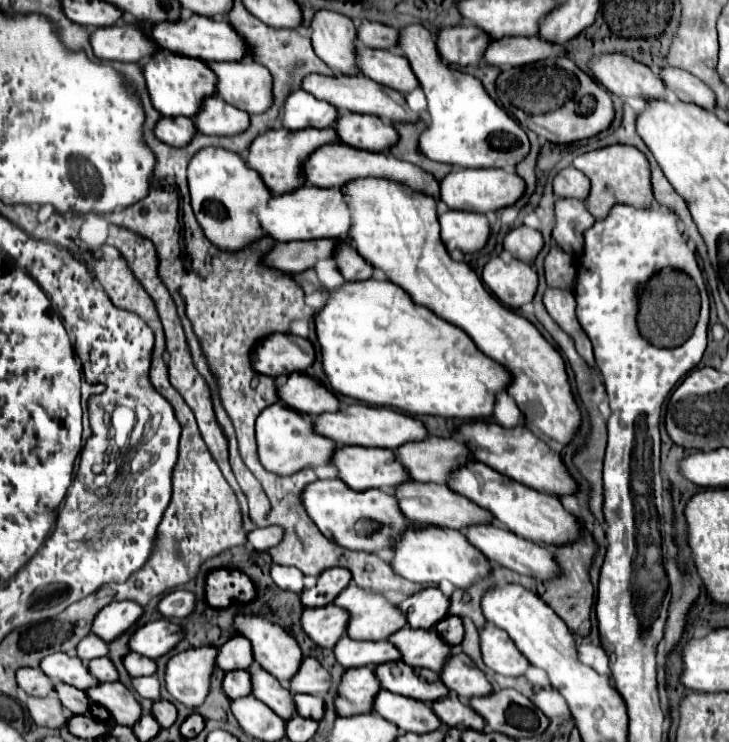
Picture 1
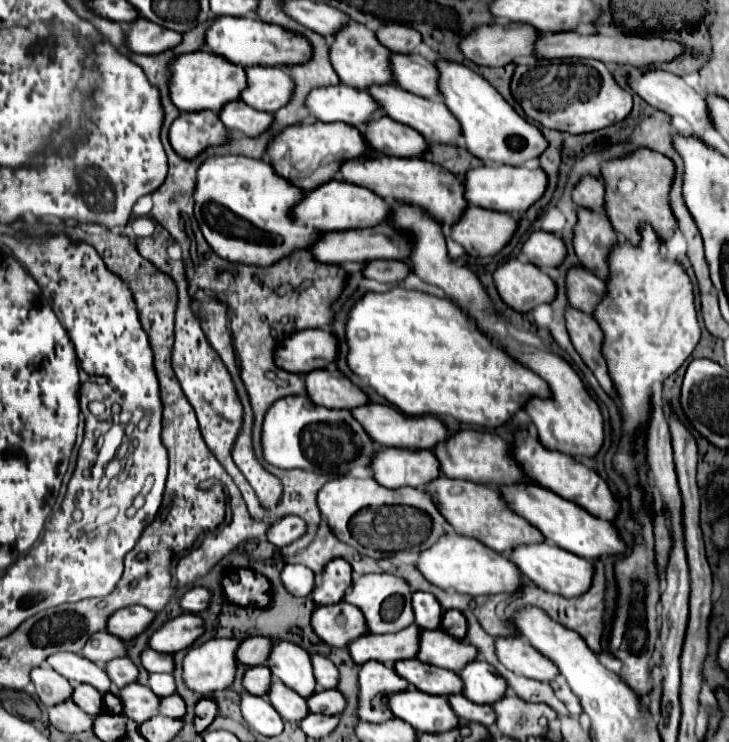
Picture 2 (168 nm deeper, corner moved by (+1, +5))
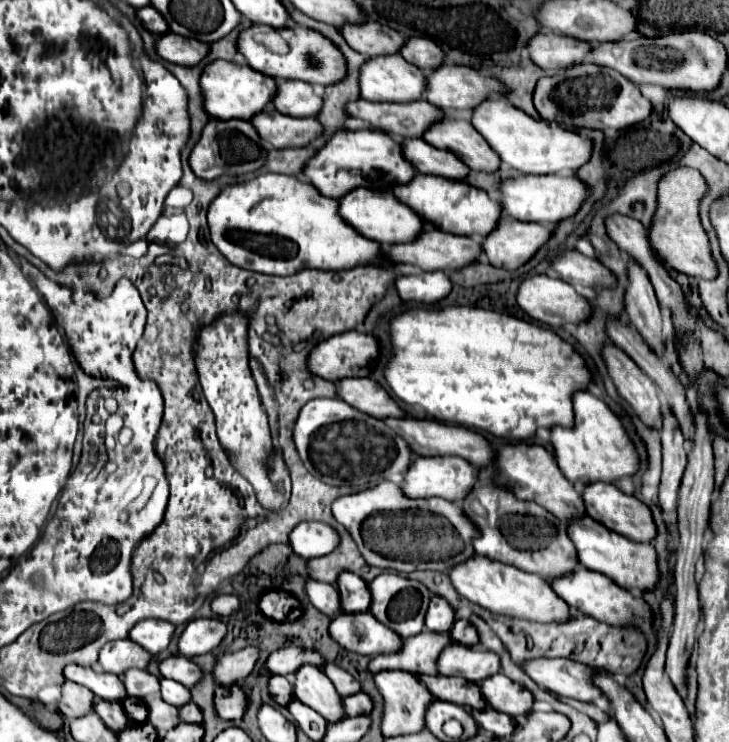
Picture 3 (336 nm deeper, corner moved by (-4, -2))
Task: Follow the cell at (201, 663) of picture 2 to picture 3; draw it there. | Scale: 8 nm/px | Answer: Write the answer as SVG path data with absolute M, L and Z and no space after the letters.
M245 647L235 653L223 653L219 659L215 659L213 665L215 683L221 687L231 687L233 683L243 681L253 671L257 657L259 651L255 647Z

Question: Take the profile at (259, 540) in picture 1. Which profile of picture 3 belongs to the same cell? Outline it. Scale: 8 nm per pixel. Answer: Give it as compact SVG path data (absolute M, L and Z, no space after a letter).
M299 523L291 533L289 533L289 545L295 551L295 555L303 559L313 559L313 557L323 557L331 553L339 543L339 535L333 527L327 523Z

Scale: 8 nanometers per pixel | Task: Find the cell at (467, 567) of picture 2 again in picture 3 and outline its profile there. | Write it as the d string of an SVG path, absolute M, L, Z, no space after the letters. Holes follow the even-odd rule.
M475 555L475 557L451 567L451 571L447 571L447 577L459 595L469 599L471 603L477 603L477 605L489 609L491 613L533 619L539 623L569 619L567 603L561 597L553 595L553 589L549 587L549 583L545 583L543 577L521 571L513 565L503 565L499 561ZM503 569L505 569L505 573L503 573Z

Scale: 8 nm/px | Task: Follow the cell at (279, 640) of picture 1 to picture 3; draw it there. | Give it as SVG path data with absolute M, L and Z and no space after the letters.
M301 665L295 671L293 695L323 715L329 723L345 717L341 715L341 697L337 697L333 683L329 683L325 673L315 665Z

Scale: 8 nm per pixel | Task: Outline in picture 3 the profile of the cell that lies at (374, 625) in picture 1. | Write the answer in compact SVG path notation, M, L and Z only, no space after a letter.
M381 573L379 577L375 577L369 583L369 591L371 591L369 611L377 617L377 621L381 621L391 631L395 631L401 639L423 631L423 617L425 617L429 599L431 599L429 591L427 591L427 587L423 587L423 583L405 579L395 573Z

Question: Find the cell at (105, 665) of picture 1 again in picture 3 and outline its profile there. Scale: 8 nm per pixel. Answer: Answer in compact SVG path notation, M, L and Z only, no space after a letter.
M127 669L123 685L127 689L127 695L137 699L143 699L149 693L159 693L159 679L145 669Z

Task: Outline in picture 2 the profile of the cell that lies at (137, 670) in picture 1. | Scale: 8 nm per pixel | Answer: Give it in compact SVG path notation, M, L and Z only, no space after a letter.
M152 648L142 652L142 666L148 672L174 672L174 658L166 652L156 652Z

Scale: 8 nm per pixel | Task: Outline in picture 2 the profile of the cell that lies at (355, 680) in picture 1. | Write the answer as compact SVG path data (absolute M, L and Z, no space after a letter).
M366 662L360 666L360 706L358 716L370 724L382 724L384 720L392 720L392 712L388 708L390 696L396 692L408 690L408 682L400 680L392 666L382 662Z

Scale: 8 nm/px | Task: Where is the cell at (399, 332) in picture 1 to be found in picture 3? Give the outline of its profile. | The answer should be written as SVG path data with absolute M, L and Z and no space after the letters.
M415 307L415 309L407 309L403 313L399 313L397 317L393 317L389 321L389 349L391 355L387 359L387 363L383 365L383 377L387 381L387 385L391 387L391 391L407 405L419 405L429 417L443 421L443 423L455 423L455 425L463 425L463 427L475 427L481 431L487 431L495 437L505 437L509 441L525 441L529 437L535 435L537 425L539 427L553 427L553 425L573 425L573 405L571 405L571 393L585 389L587 383L591 381L589 371L585 367L585 361L581 359L579 353L573 351L571 345L567 345L565 341L561 341L553 331L549 329L541 329L537 325L531 325L527 321L515 319L511 315L503 315L497 311L487 311L487 309L479 309L479 307L443 307L443 309L425 309L425 307Z

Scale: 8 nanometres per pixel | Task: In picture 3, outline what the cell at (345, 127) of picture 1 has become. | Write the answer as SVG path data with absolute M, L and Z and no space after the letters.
M421 137L405 139L401 143L401 153L419 173L441 175L447 179L465 179L469 173L469 169L455 155L451 155L451 151L435 149Z

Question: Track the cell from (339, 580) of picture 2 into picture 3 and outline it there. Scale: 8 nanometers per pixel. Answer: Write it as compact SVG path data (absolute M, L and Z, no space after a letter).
M349 571L339 573L337 579L339 597L341 597L341 611L367 611L369 609L369 587L367 583Z

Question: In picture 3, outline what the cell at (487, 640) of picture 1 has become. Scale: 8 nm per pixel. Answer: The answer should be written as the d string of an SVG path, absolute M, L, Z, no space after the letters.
M525 659L521 669L541 687L561 697L573 697L579 701L593 701L601 697L597 687L589 683L597 669L571 659Z

